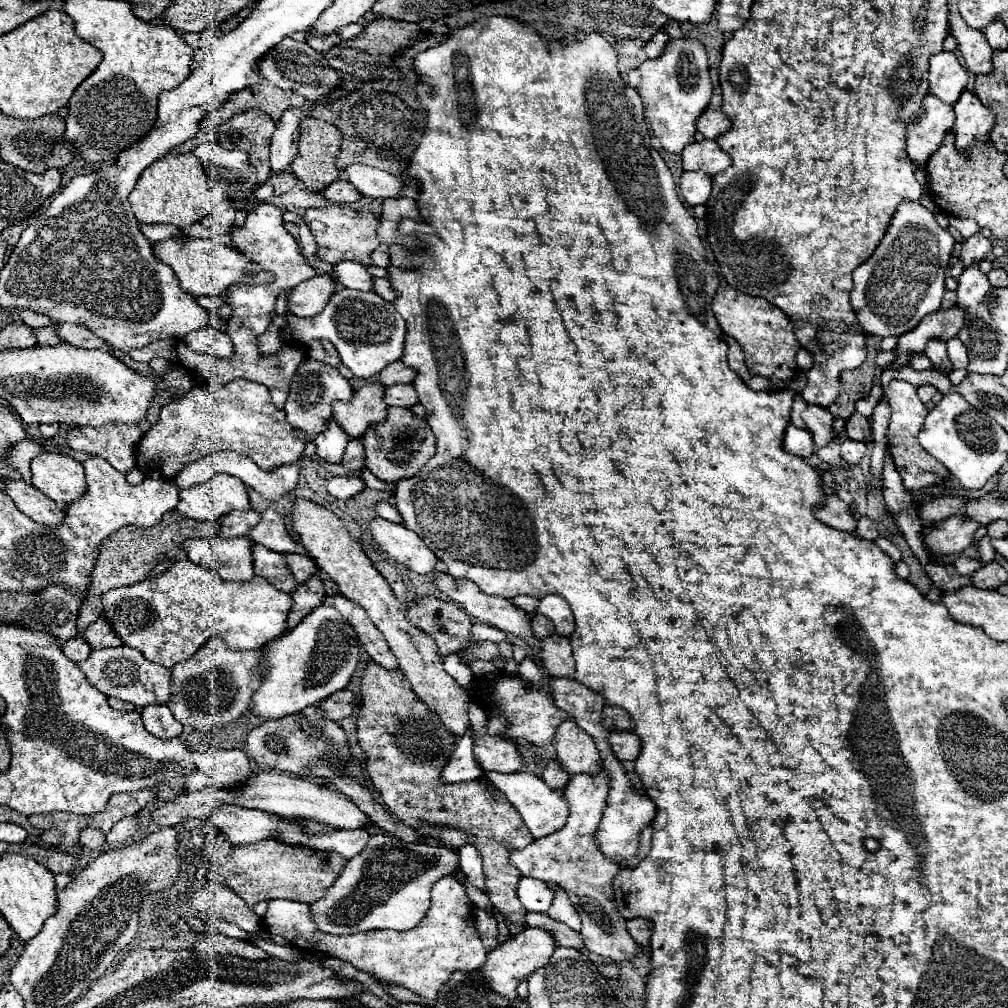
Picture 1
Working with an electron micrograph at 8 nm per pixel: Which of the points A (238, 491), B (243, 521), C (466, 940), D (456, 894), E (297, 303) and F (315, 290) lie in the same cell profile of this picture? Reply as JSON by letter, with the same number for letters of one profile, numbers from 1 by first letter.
{"A":1,"B":2,"C":3,"D":3,"E":4,"F":4}

